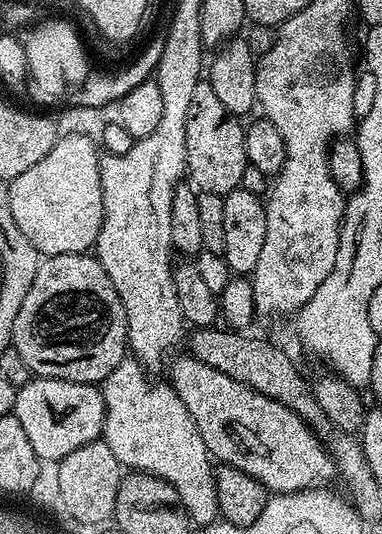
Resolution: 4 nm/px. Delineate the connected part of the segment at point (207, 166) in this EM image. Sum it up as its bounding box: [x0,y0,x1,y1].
[186,83,248,196]

